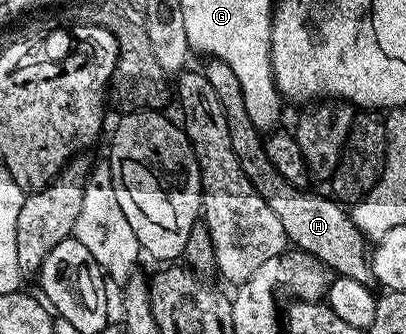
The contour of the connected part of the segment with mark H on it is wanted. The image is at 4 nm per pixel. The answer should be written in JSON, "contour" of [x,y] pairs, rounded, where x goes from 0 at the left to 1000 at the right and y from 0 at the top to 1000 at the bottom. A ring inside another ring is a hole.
{"contour":[[[510,174],[505,189],[502,219],[512,243],[522,243],[522,266],[532,266],[532,290],[542,290],[542,317],[552,323],[552,353],[562,362],[571,458],[581,458],[581,482],[591,482],[601,530],[611,530],[631,578],[640,578],[640,590],[660,602],[660,626],[670,626],[670,638],[690,650],[690,674],[700,674],[707,719],[732,749],[786,775],[825,826],[904,853],[919,850],[924,829],[916,751],[901,707],[862,653],[860,629],[820,593],[800,596],[793,584],[771,584],[764,566],[719,557],[690,521],[655,464],[655,434],[638,383],[626,380],[621,350],[611,350],[611,326],[601,317],[601,266],[591,266],[581,219],[571,219],[557,189],[542,189],[534,177]]]}

